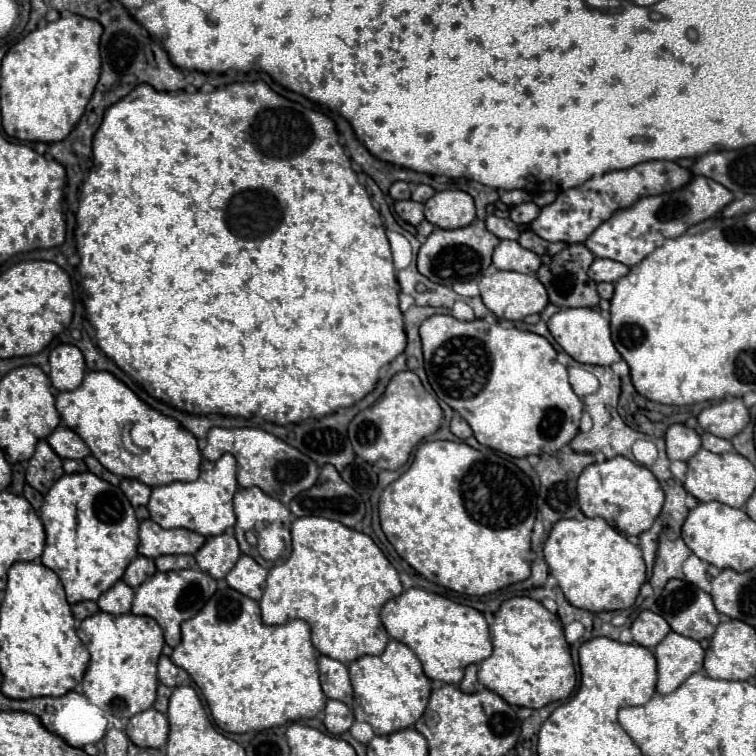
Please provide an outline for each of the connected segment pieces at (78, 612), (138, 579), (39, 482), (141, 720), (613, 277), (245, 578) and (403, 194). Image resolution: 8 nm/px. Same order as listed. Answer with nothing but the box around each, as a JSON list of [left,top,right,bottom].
[[71,602,99,620],[123,556,155,588],[26,440,63,494],[127,708,169,748],[589,258,629,282],[227,554,267,600],[388,182,411,200]]

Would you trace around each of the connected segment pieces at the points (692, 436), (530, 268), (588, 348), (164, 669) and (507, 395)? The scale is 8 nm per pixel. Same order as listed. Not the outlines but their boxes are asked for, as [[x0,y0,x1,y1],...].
[[665,424,701,460],[493,240,541,274],[547,308,621,366],[157,656,189,688],[421,314,583,458]]

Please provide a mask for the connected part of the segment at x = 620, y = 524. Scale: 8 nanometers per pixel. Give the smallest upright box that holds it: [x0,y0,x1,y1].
[576,454,665,536]

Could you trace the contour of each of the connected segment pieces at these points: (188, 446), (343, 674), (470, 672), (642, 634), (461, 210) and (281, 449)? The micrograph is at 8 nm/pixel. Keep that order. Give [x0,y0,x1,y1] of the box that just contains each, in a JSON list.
[[55,372,201,488],[319,656,353,704],[459,666,479,694],[631,610,671,650],[425,189,475,230],[203,428,319,504]]

